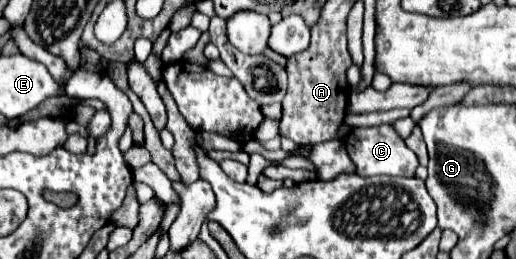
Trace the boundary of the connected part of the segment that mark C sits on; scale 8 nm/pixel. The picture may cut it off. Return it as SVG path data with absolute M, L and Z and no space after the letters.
M381 124L381 126L369 126L369 128L355 128L353 134L349 134L343 140L349 158L357 166L359 176L377 176L377 174L387 174L387 176L415 176L415 170L419 166L417 156L407 148L407 144L397 136L391 124Z

